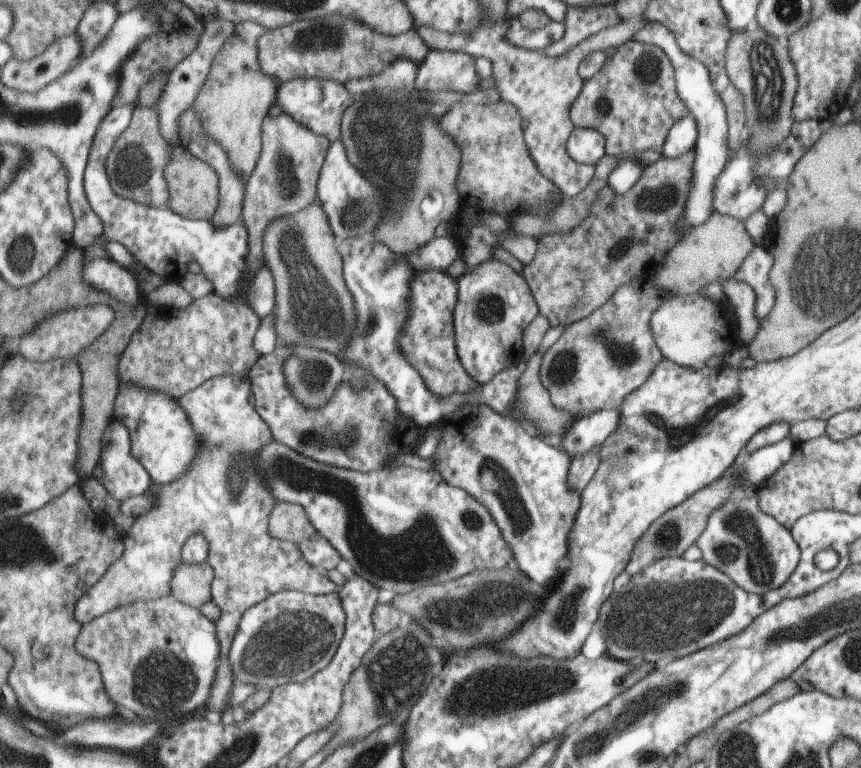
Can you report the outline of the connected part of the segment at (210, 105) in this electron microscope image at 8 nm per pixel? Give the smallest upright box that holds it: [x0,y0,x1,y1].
[194,34,281,184]

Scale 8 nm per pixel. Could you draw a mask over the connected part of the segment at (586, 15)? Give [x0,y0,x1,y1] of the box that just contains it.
[542,5,622,57]

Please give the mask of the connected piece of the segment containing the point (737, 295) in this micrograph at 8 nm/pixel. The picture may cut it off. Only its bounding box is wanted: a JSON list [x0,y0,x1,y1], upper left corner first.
[721,278,760,345]

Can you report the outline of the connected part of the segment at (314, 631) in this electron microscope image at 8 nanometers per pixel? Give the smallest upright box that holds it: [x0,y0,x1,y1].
[230,590,347,689]

